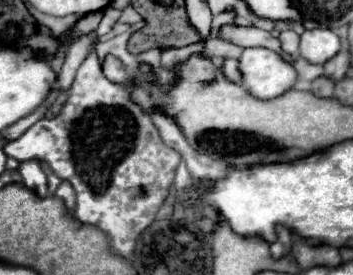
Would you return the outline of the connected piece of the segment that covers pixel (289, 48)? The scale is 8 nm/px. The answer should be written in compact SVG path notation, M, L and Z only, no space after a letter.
M283 31L279 35L279 41L281 41L281 49L287 55L295 55L297 53L297 49L299 49L299 35L295 31Z

